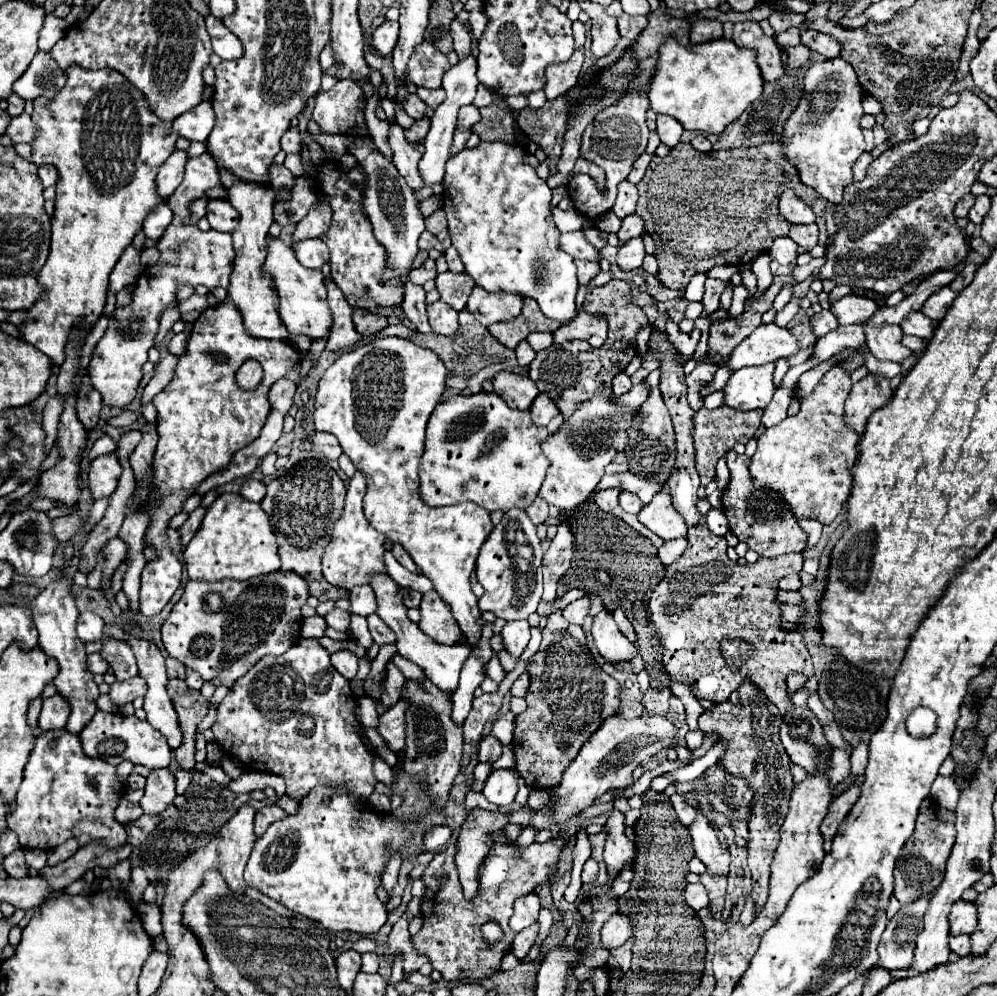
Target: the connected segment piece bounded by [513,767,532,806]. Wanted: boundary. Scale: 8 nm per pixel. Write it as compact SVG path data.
M515 767L513 768L513 772L517 775L518 780L518 792L515 797L515 802L520 806L525 806L527 797L529 796L529 793L531 793L532 789L525 783L525 780L519 775L519 772Z

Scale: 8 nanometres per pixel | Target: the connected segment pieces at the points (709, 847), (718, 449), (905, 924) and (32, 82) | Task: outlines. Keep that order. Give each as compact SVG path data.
M697 811L697 817L691 825L687 825L691 837L693 837L693 847L695 847L695 855L707 865L709 873L715 875L727 875L729 873L729 851L725 851L719 841L717 835L713 833L713 829L707 823L707 817Z
M721 405L713 411L701 407L695 415L693 415L693 445L695 445L695 461L697 461L697 473L701 477L701 485L707 485L713 477L715 477L715 465L717 461L733 449L735 443L747 443L755 429L761 425L761 409L753 409L753 411L739 411L733 409L729 405Z
M929 895L921 897L921 901L915 901L913 905L901 907L893 919L887 923L887 929L879 943L879 967L885 971L895 969L909 969L913 965L913 951L915 951L915 939L921 931L921 917L925 913L925 901Z
M37 53L27 71L15 81L13 91L23 99L35 99L39 95L53 99L53 95L65 85L67 75L49 61L49 53Z

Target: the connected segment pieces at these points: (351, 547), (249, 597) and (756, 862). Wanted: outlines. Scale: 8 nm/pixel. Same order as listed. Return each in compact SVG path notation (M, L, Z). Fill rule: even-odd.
M357 469L355 475L349 481L343 515L333 527L333 543L327 545L325 555L323 555L323 575L325 575L325 579L331 585L343 587L343 589L351 589L355 585L367 585L371 573L385 571L385 565L383 565L385 537L369 525L369 521L363 513L363 497L365 497L365 489L367 489L365 483L367 483L365 473Z
M275 571L259 579L255 587L243 587L243 581L235 579L217 583L189 581L183 597L161 627L167 653L197 669L205 681L231 687L261 657L281 655L293 647L301 639L299 611L309 599L307 581L295 571Z
M745 679L737 691L741 697L741 705L735 705L731 701L717 703L713 709L707 709L701 713L699 729L703 731L703 735L711 735L711 733L719 735L719 743L725 743L725 751L717 763L723 767L725 773L745 779L753 791L753 803L751 803L749 823L747 823L749 827L747 851L749 851L749 869L753 875L751 895L757 903L757 913L759 913L769 893L769 865L779 845L781 821L785 821L785 815L789 811L793 773L791 773L791 759L785 753L779 739L783 715L765 697L765 693L749 679Z

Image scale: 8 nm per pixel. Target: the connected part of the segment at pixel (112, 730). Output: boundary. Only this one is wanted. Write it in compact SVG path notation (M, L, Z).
M97 711L95 717L79 733L79 737L83 741L83 751L89 757L105 759L111 765L119 765L121 761L131 761L133 765L143 765L147 769L161 769L161 767L169 767L171 761L171 749L165 737L161 737L157 729L153 729L147 721L135 715L125 717L121 713Z

